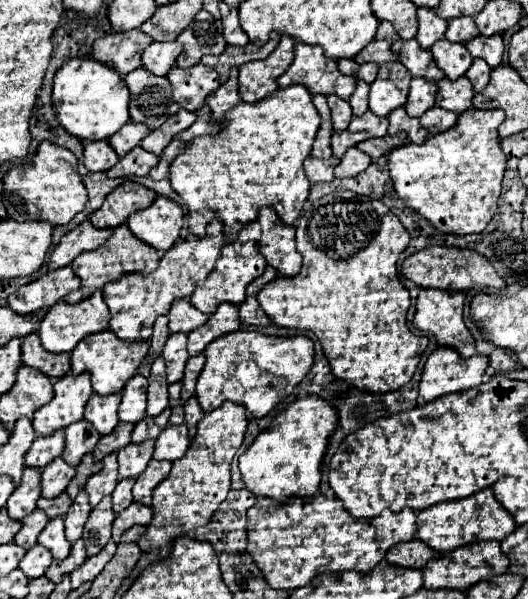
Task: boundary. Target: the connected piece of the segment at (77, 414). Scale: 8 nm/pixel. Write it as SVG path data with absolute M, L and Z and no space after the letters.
M82 372L82 374L66 374L62 378L58 378L54 382L54 398L38 408L32 416L32 424L34 424L34 430L38 436L50 436L54 430L60 430L60 428L66 428L68 424L72 422L78 422L82 420L82 414L84 414L84 406L88 402L88 398L92 396L92 386L90 386L90 376L88 372Z

